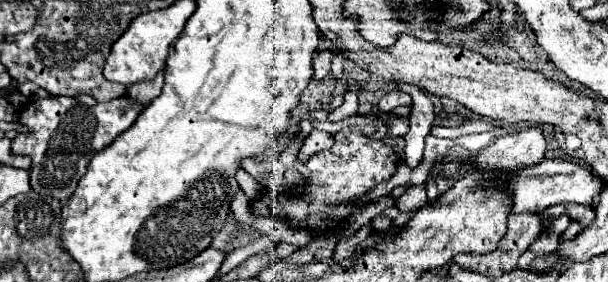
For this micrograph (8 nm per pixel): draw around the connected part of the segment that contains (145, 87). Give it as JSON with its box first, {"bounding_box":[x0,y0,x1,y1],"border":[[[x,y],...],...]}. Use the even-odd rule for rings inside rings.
{"bounding_box":[129,72,163,106],"border":[[[159,72],[151,82],[139,82],[135,86],[129,86],[129,98],[141,106],[149,106],[159,94],[163,86],[163,72]]]}

